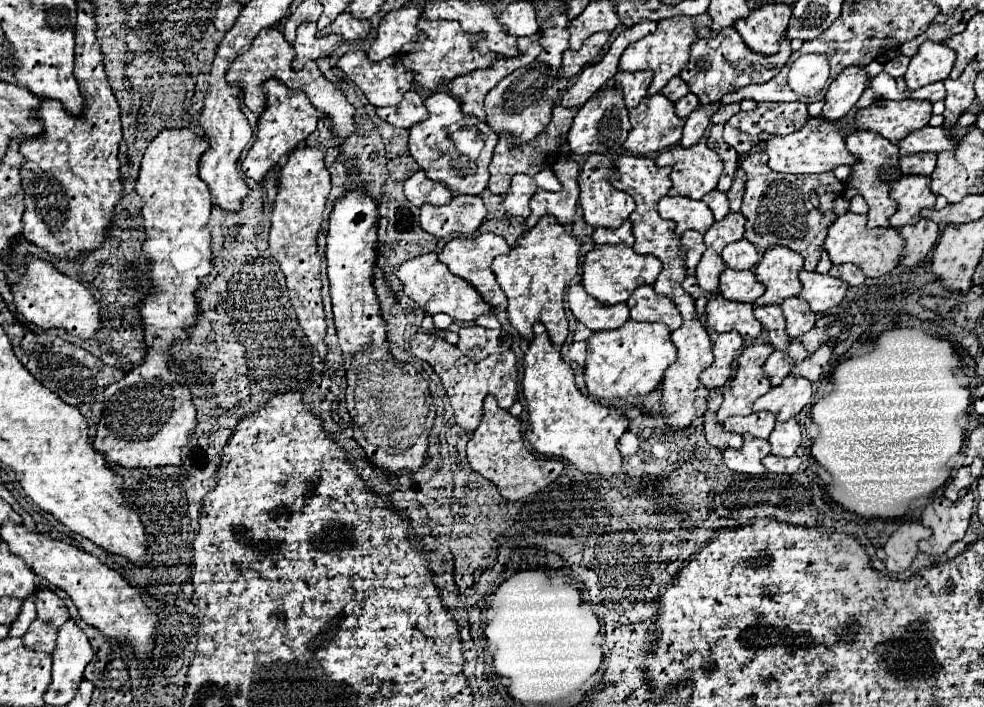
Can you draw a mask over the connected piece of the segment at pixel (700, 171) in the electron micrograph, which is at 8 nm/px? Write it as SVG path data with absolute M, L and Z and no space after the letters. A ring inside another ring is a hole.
M702 138L700 142L696 142L690 148L674 146L674 148L668 148L664 152L660 152L658 158L656 158L656 164L672 168L670 178L672 178L674 186L668 192L670 196L686 196L686 198L694 198L694 200L700 200L704 194L712 192L716 188L716 182L718 182L720 174L722 174L722 162L714 154L714 150L710 150L706 146L706 138Z

